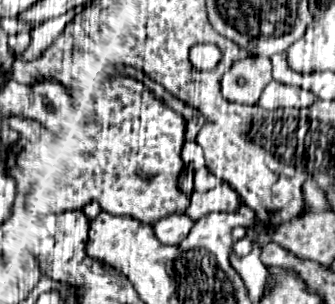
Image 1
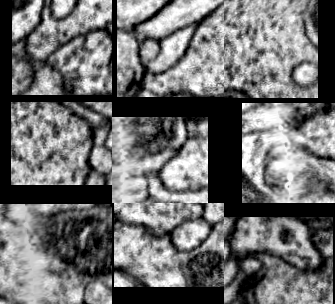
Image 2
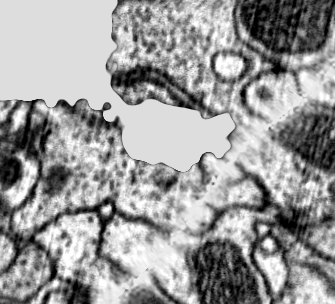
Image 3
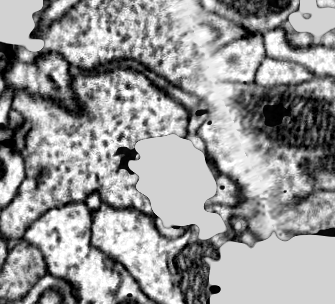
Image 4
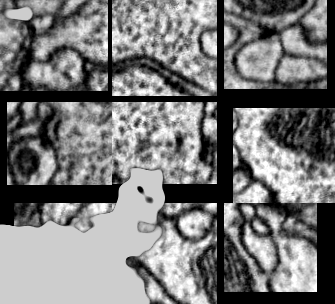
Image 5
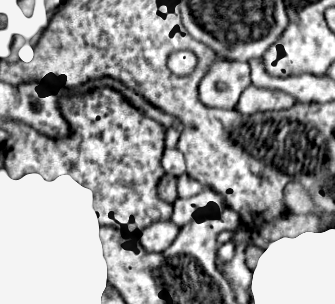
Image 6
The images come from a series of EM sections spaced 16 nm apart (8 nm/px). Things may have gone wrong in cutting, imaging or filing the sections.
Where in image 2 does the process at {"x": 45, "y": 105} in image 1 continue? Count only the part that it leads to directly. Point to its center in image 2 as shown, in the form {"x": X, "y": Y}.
{"x": 288, "y": 237}

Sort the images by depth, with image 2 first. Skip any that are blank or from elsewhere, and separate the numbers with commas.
2, 6, 1, 3, 4, 5

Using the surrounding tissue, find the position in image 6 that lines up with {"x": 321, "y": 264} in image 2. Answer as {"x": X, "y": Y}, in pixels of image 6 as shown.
{"x": 71, "y": 133}

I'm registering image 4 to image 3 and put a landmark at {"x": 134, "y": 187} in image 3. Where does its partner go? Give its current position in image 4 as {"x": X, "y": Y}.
{"x": 119, "y": 178}

